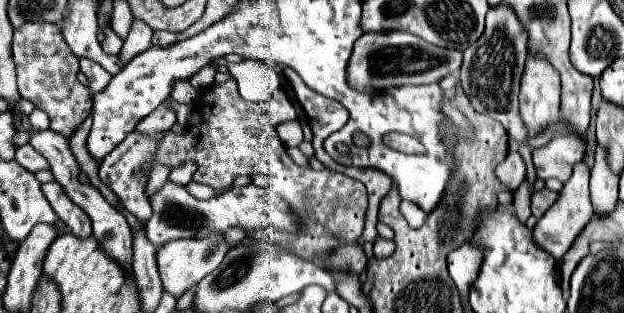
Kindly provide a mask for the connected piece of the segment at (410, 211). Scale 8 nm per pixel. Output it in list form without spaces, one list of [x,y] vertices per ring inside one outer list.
[[[402,201],[400,211],[402,211],[402,215],[406,217],[408,225],[410,225],[410,227],[414,227],[414,229],[422,227],[422,225],[424,225],[424,221],[426,221],[426,213],[424,213],[424,211],[422,211],[422,209],[420,209],[416,203]]]

